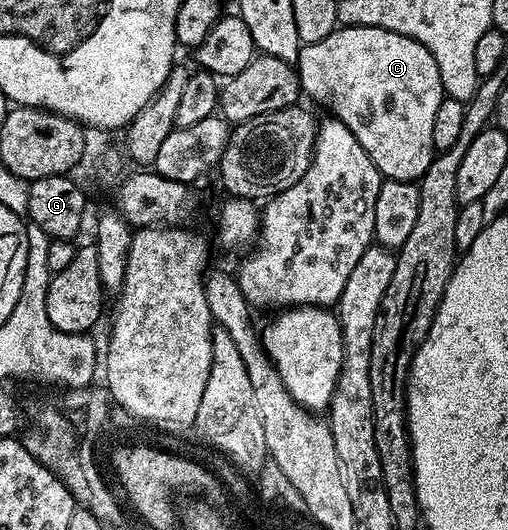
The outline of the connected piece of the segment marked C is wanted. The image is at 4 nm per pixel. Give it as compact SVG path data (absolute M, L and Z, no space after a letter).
M341 26L333 30L331 36L323 36L323 40L319 40L315 44L310 46L302 45L301 53L297 56L295 69L297 71L297 79L301 81L302 91L306 95L310 94L319 105L326 106L329 109L326 111L332 117L338 118L343 124L347 124L347 128L351 128L351 132L355 132L355 140L359 140L359 144L363 144L363 152L367 152L367 156L371 156L375 168L379 168L382 179L417 182L425 175L427 168L433 163L435 157L431 131L435 124L435 112L439 109L439 104L443 97L443 87L439 76L439 64L435 64L435 56L431 56L431 52L427 52L427 48L423 48L423 44L419 44L399 32L391 32L387 28Z

